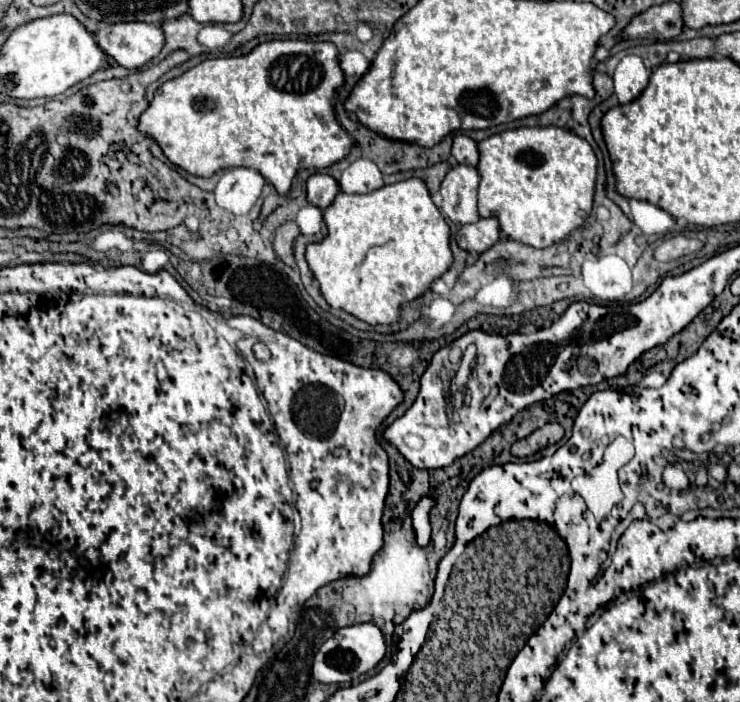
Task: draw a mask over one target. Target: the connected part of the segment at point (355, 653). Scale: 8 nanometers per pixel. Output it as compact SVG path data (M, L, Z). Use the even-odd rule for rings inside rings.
M364 622L364 624L354 624L346 628L338 628L336 634L326 640L318 652L314 654L314 664L312 664L312 676L322 682L322 684L344 684L356 680L360 674L370 672L386 654L386 642L382 630L374 622Z

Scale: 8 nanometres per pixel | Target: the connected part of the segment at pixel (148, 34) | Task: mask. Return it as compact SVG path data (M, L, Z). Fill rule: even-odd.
M120 22L96 32L96 42L114 62L136 70L162 50L164 34L156 24Z

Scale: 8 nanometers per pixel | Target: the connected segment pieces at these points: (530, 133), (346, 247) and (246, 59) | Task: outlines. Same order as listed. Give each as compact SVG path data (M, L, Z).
M556 126L516 128L478 142L478 150L478 212L482 218L494 216L508 238L532 248L548 248L588 220L596 156L584 138Z
M410 178L390 186L382 186L368 194L340 192L324 210L328 234L320 242L306 246L306 262L320 284L320 292L332 308L340 308L366 324L392 324L404 302L422 296L430 284L440 278L452 264L450 228L434 206L426 184Z
M262 42L244 56L204 60L182 76L164 82L140 116L138 130L152 138L174 166L194 176L210 178L218 170L244 166L258 170L278 194L286 194L298 170L328 168L342 160L354 144L334 120L332 110L332 96L342 82L344 74L338 66L338 50L332 42Z

